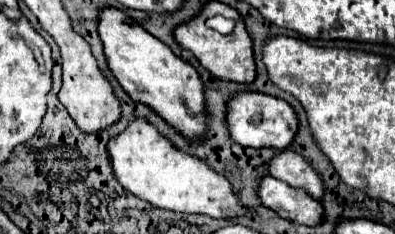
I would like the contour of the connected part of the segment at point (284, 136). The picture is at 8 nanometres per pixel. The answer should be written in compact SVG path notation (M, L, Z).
M240 91L232 95L226 103L226 121L224 121L234 143L244 147L276 147L286 149L298 129L298 119L294 109L284 101L272 95L256 93L256 91Z

